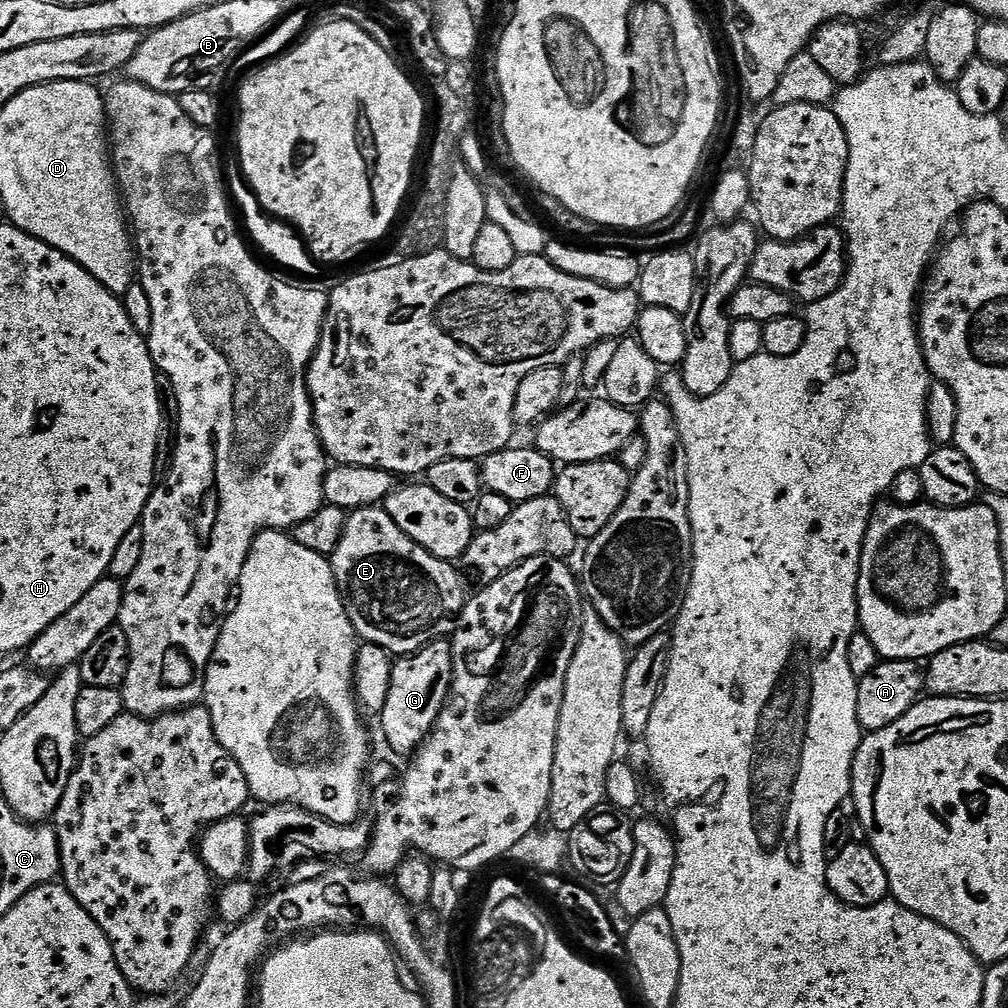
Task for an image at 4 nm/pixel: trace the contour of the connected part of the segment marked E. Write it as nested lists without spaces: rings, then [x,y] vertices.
[[[382,506],[358,508],[349,515],[342,542],[338,542],[330,559],[346,614],[361,641],[382,646],[393,657],[399,658],[425,648],[430,642],[451,637],[455,632],[456,621],[466,603],[465,581],[457,565],[418,546],[418,542],[409,538]]]

